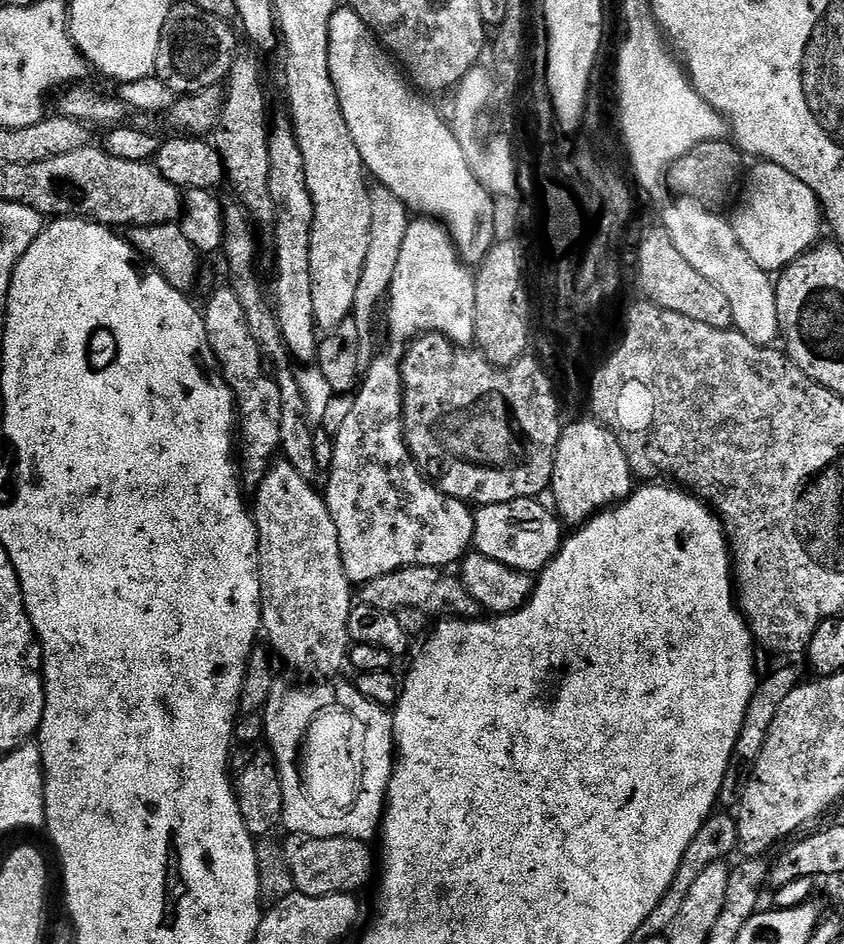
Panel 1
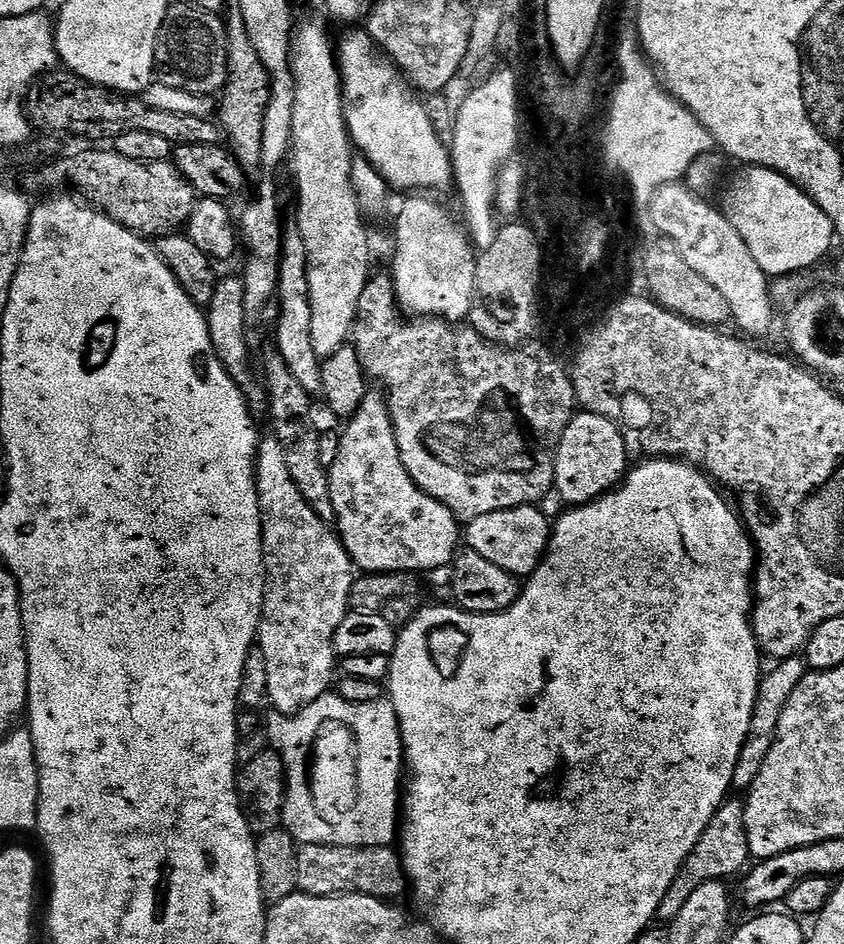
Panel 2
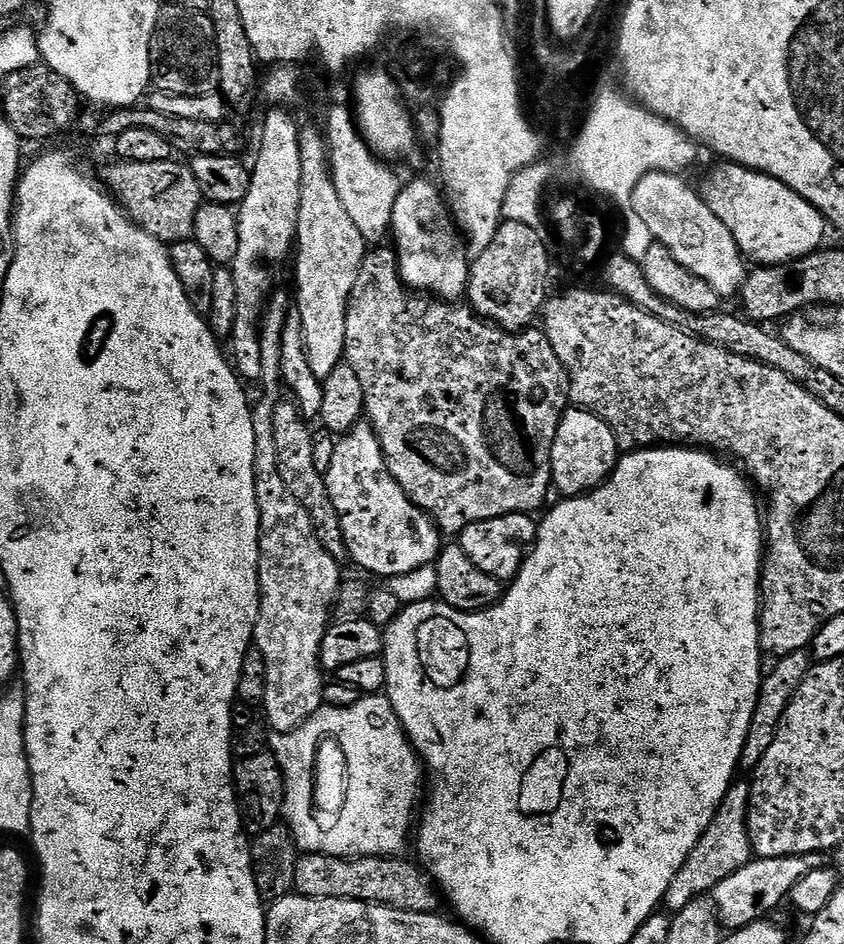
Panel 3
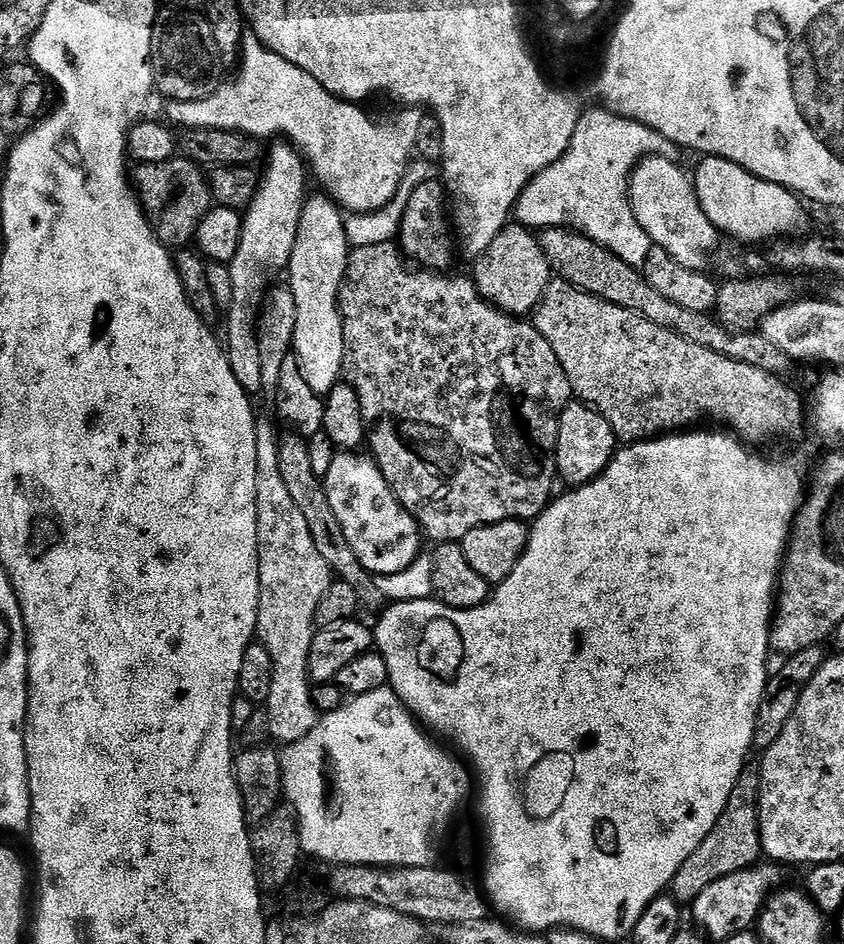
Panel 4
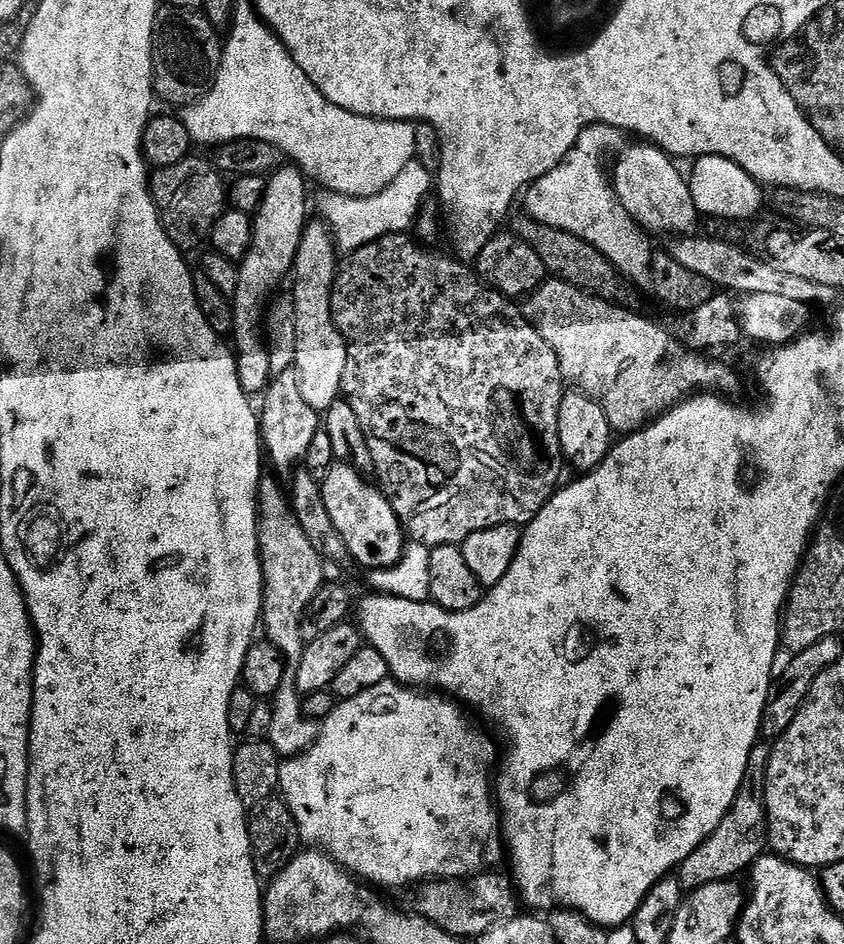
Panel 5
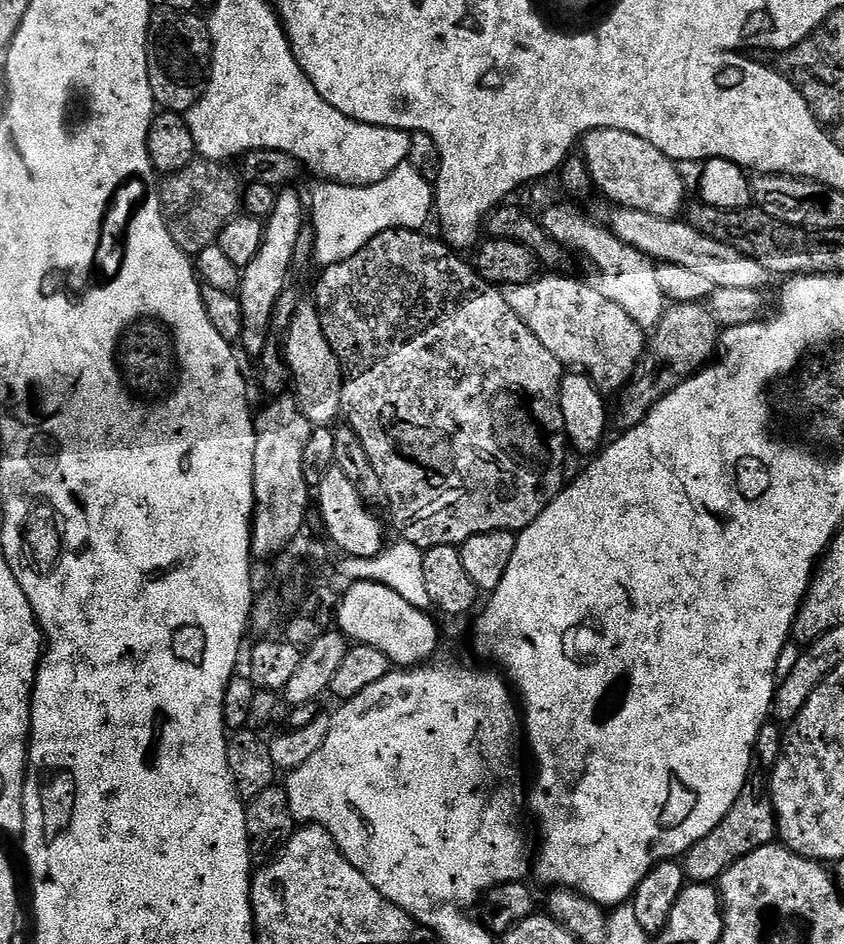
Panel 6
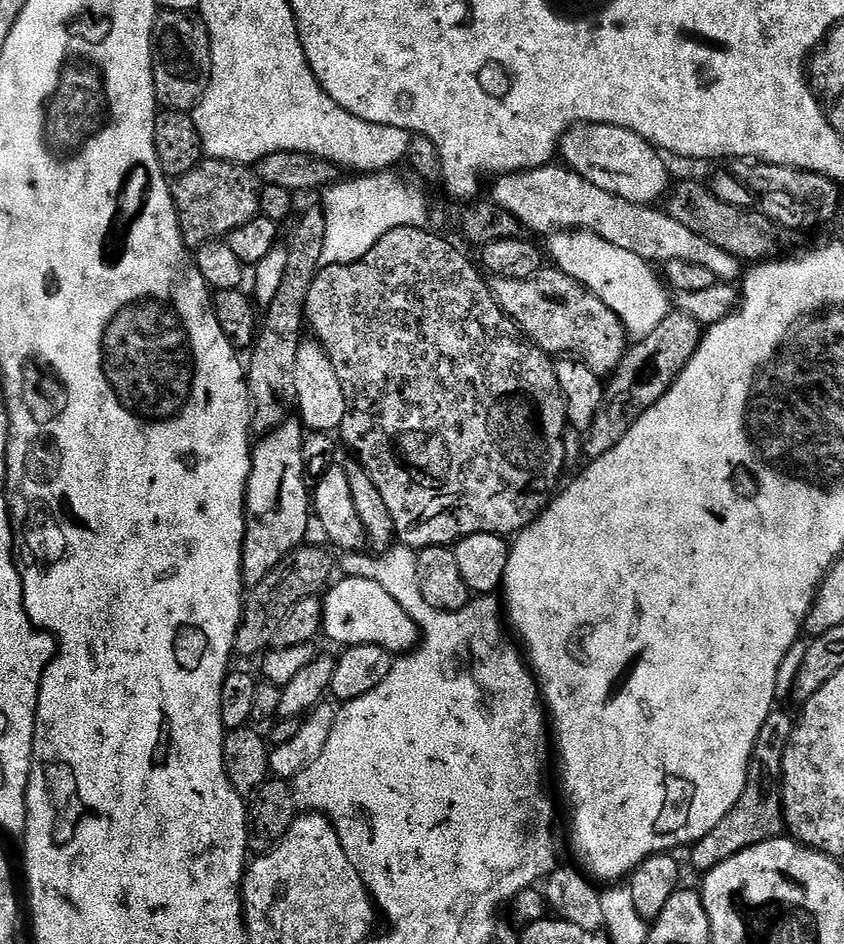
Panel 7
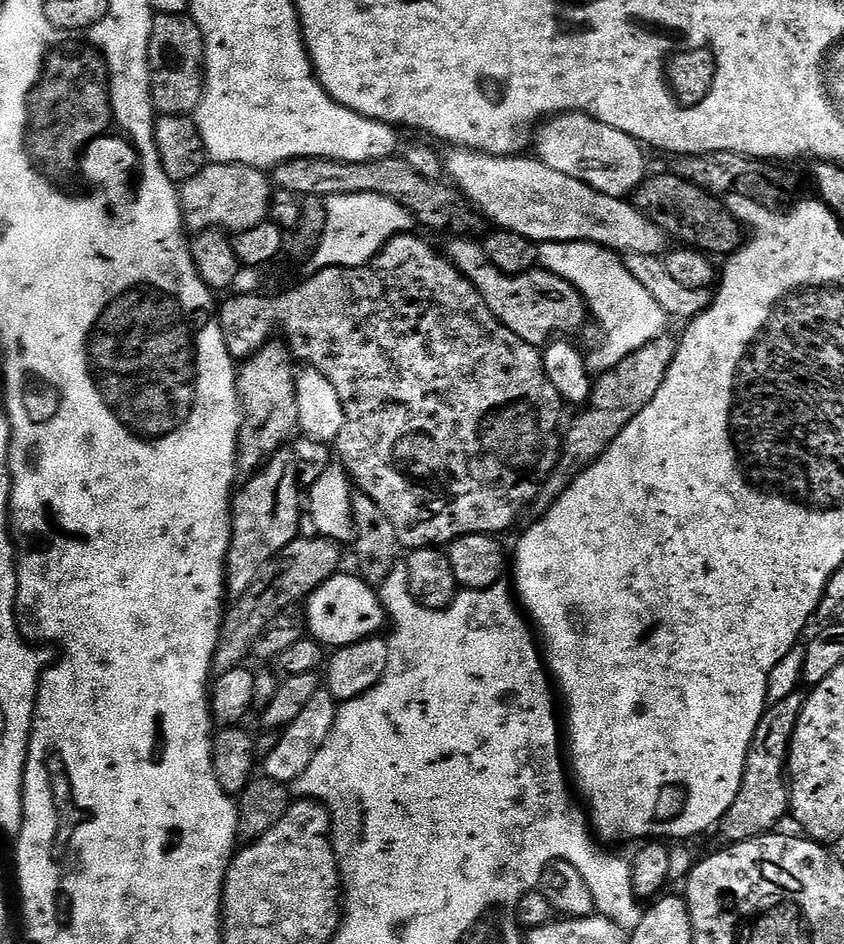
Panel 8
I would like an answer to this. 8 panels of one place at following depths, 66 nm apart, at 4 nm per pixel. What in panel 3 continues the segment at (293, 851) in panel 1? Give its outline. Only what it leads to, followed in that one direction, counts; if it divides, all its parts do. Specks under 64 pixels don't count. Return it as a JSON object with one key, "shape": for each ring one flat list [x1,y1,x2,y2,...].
{"shape":[[319,850,305,851,294,874,295,891,310,898,346,898,371,904,388,904,398,910,436,912,441,893,419,863,395,856,327,856]]}

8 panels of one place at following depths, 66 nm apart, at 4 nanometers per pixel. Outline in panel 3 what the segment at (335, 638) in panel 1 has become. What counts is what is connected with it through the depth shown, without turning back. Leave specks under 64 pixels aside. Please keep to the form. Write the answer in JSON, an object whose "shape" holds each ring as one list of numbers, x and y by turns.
{"shape":[[282,286,277,287,268,297,264,308,264,316,260,322,260,344,262,350,261,381,264,386,264,397,252,410,254,434,256,435,256,497,260,511,260,616,256,620,254,648,265,658,265,696,262,708,266,715,266,723,273,733,294,731,302,726,312,714,324,704,324,686,326,683,325,669,320,665,320,643,330,627,330,617,334,612,336,594,340,590,341,561,326,550,312,524,310,514,300,501,290,494,282,474,278,470,278,454,274,438,274,410,281,403,280,388,282,377,280,363,282,362,282,336,286,330,288,315,294,311,294,296]]}

